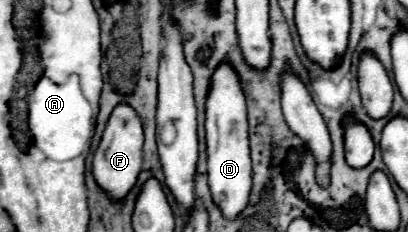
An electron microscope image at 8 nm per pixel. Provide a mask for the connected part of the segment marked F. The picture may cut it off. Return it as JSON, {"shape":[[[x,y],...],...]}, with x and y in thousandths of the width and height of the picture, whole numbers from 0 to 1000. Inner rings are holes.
{"shape":[[[289,448],[265,517],[245,629],[235,638],[225,681],[230,776],[265,836],[265,853],[304,853],[304,836],[314,836],[314,819],[328,810],[338,750],[348,733],[348,621],[353,621],[353,578],[338,491],[328,483],[324,457]]]}

